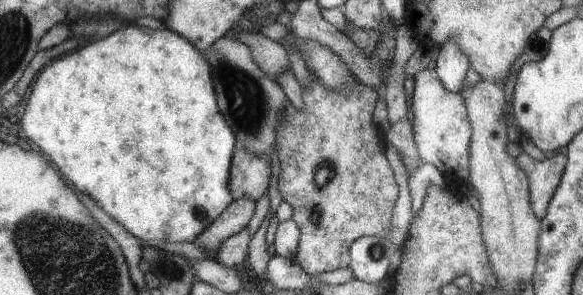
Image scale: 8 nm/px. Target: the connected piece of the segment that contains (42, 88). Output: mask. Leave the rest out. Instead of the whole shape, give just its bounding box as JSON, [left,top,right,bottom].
[21,23,236,243]

